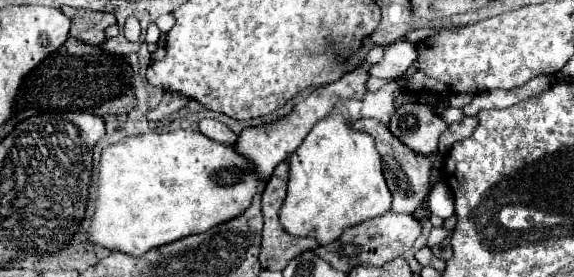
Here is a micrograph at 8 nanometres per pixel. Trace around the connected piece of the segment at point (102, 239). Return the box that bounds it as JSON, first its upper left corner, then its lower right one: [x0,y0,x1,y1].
[90,131,260,255]

